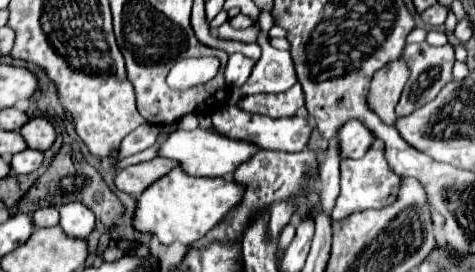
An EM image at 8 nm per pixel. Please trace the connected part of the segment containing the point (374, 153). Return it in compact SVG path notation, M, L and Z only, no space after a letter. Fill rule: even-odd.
M374 140L372 148L368 150L368 158L344 158L340 164L342 178L340 178L340 194L332 212L334 220L346 218L352 212L364 212L370 208L384 208L386 204L392 204L398 196L398 188L402 186L402 176L398 176L394 170L388 168L382 140Z

